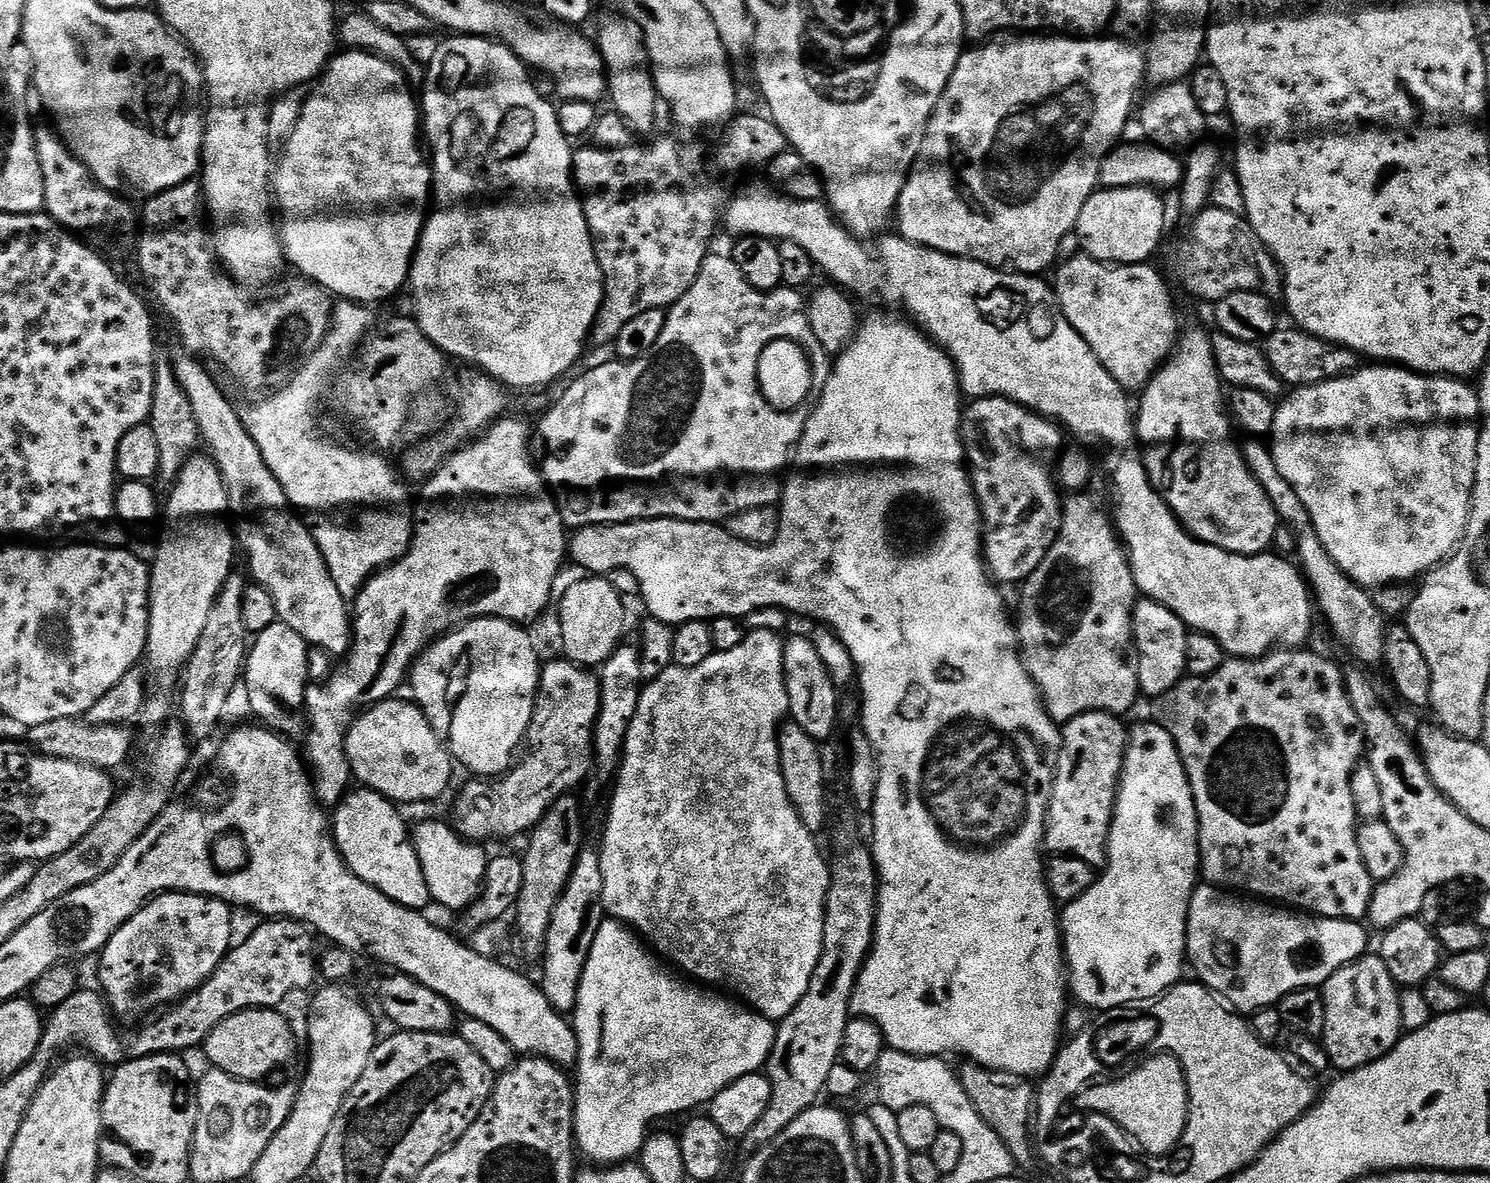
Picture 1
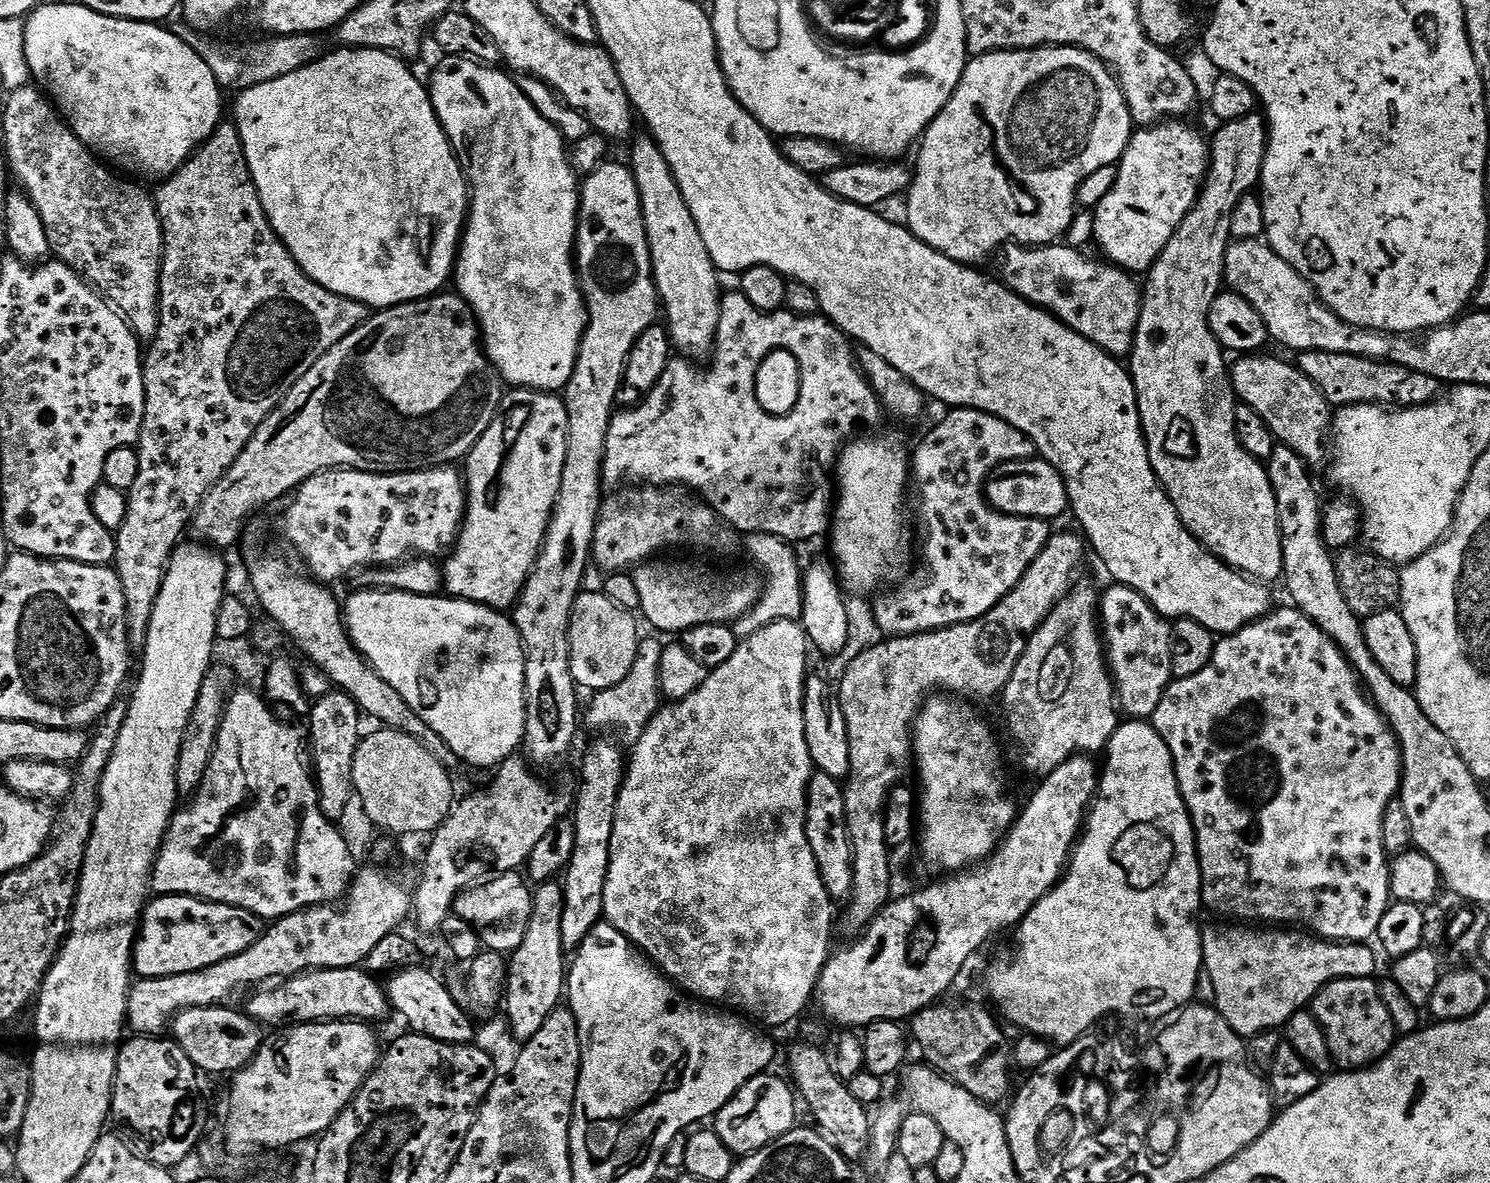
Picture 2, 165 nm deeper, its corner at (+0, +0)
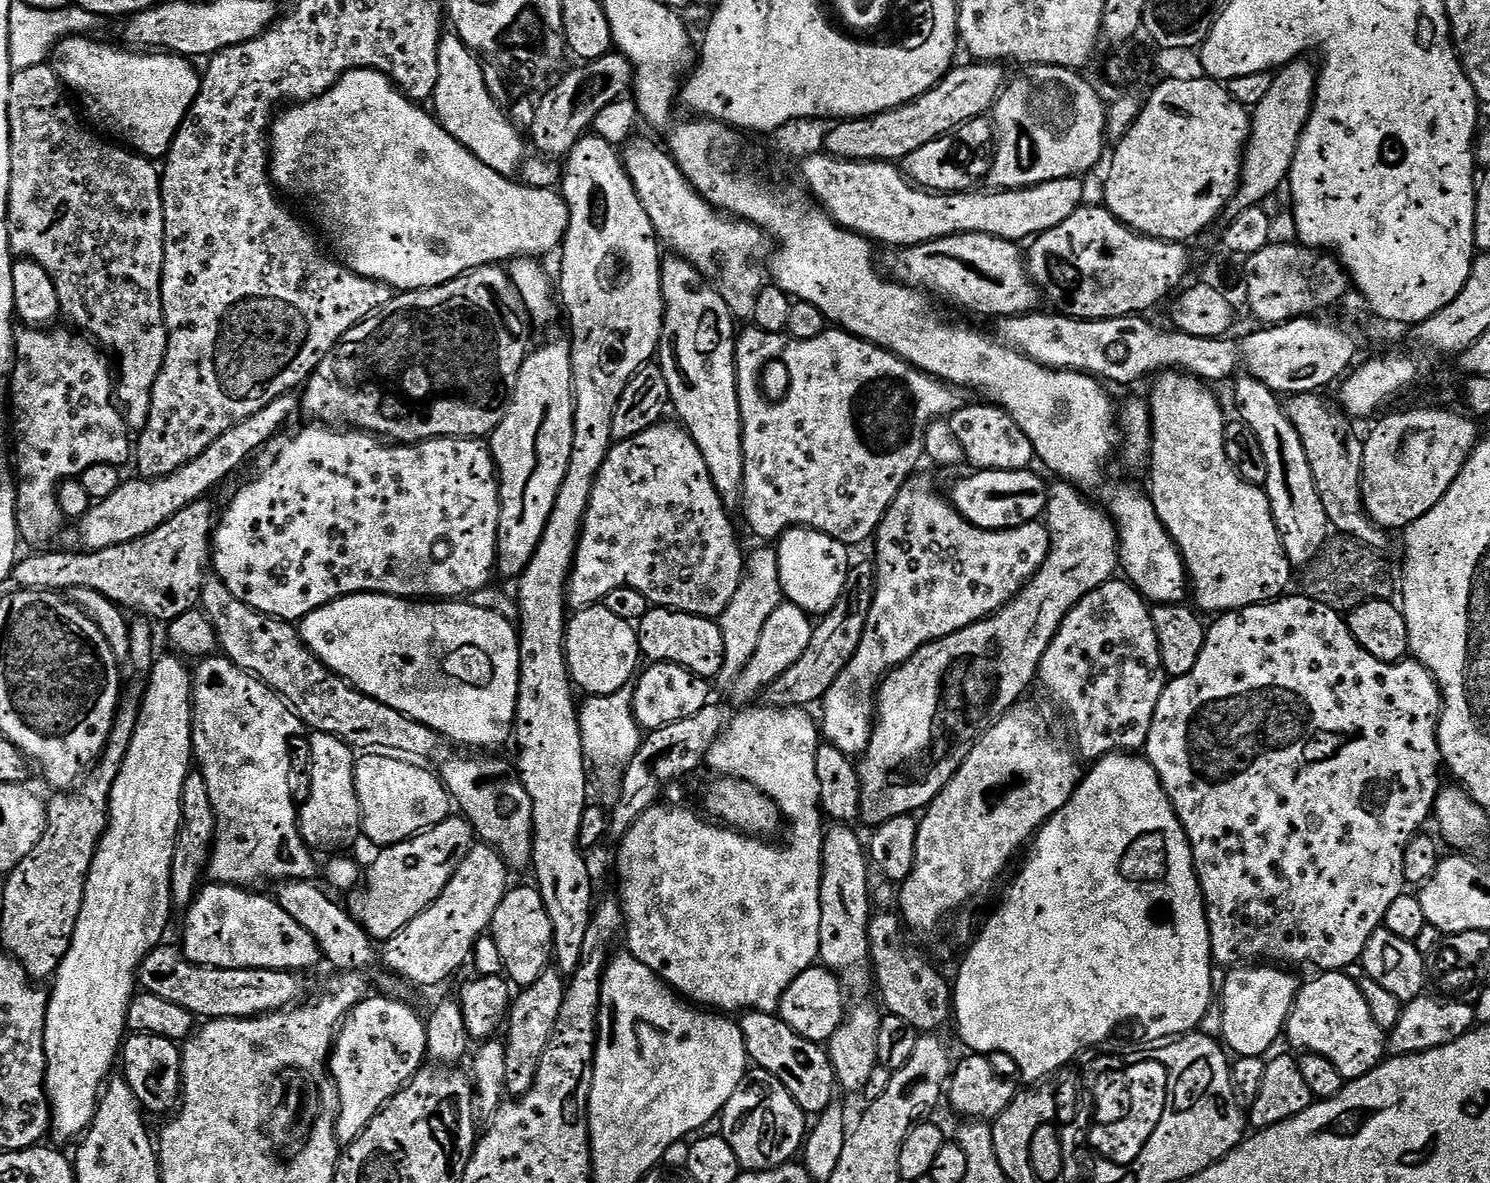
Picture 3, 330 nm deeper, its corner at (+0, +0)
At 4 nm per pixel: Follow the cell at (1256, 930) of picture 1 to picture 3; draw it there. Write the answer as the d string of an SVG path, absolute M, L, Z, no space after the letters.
M1237 966L1228 972L1222 993L1222 1040L1229 1053L1236 1056L1264 1056L1273 1051L1272 1043L1279 1036L1281 1039L1301 986L1301 981L1295 980L1288 972L1291 971L1280 966Z

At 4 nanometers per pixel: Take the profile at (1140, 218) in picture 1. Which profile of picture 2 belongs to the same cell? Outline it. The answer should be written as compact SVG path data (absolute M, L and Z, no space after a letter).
M1169 118L1158 124L1140 126L1133 131L1132 141L1126 146L1116 168L1116 181L1111 190L1095 208L1095 247L1104 251L1107 263L1124 269L1129 274L1147 273L1152 263L1166 250L1166 242L1178 230L1186 214L1196 205L1200 190L1204 187L1204 177L1208 174L1209 141L1200 137L1200 132L1183 119Z

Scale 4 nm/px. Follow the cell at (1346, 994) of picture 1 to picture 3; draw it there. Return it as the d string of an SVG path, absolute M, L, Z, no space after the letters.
M1344 970L1320 972L1309 984L1301 983L1286 1025L1286 1040L1288 1036L1289 1042L1300 1048L1301 1053L1313 1052L1322 1054L1322 1058L1330 1058L1330 1062L1334 1062L1338 1074L1342 1074L1345 1082L1357 1080L1373 1072L1384 1063L1388 1052L1386 1029L1374 1022L1374 1014L1370 1014L1370 1006L1366 1006L1366 998L1362 998L1359 983L1355 979L1352 981L1348 975L1349 973Z

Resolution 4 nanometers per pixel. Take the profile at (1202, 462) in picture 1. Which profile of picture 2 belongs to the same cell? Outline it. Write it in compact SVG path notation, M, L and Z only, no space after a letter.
M1259 111L1246 114L1246 118L1234 118L1233 120L1223 121L1219 125L1213 136L1210 136L1210 147L1208 149L1208 174L1204 177L1204 187L1200 190L1200 197L1196 199L1196 205L1189 210L1186 218L1178 226L1176 233L1166 242L1166 250L1152 267L1146 273L1146 279L1142 284L1142 299L1140 302L1140 317L1136 327L1136 337L1132 343L1130 353L1130 375L1132 384L1136 388L1136 401L1140 411L1140 424L1144 428L1144 440L1148 443L1148 453L1150 462L1154 466L1156 476L1160 479L1160 485L1164 487L1164 492L1170 498L1172 505L1178 510L1180 520L1186 526L1186 530L1192 537L1203 544L1213 556L1217 556L1223 564L1229 564L1237 572L1243 572L1245 576L1261 582L1279 581L1284 575L1284 563L1282 562L1282 538L1280 537L1280 523L1278 522L1278 502L1274 498L1272 483L1268 477L1267 467L1261 461L1254 459L1250 454L1246 454L1244 447L1238 442L1236 431L1234 430L1234 414L1236 413L1236 391L1232 389L1232 378L1230 375L1230 364L1226 357L1225 349L1214 338L1210 330L1210 306L1214 298L1220 295L1225 287L1224 283L1224 255L1230 243L1230 214L1234 214L1234 206L1243 196L1249 195L1260 183L1260 171L1266 158L1268 149L1268 122Z

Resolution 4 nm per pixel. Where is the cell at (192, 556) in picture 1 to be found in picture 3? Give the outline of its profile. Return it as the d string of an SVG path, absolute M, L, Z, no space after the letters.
M161 655L153 663L152 673L146 678L144 699L140 702L140 717L134 730L134 738L130 742L130 750L126 750L126 758L122 762L122 770L112 787L112 795L108 798L108 829L104 831L104 837L96 848L96 853L90 866L90 874L86 878L86 890L82 898L82 910L76 919L74 926L74 938L70 942L70 950L60 963L54 979L50 984L50 995L48 998L48 1013L46 1014L46 1030L44 1031L44 1045L46 1046L46 1082L44 1088L48 1092L48 1107L50 1109L50 1128L53 1133L57 1132L64 1140L75 1141L83 1137L96 1113L96 1107L100 1105L100 1094L104 1091L106 1081L113 1075L112 1067L122 1052L122 1045L126 1039L128 1027L128 1007L134 993L138 988L138 973L140 964L146 958L146 954L154 948L161 947L164 931L172 920L172 863L174 862L174 850L176 839L180 833L180 819L182 818L182 786L186 782L188 773L194 764L194 749L192 747L192 678L193 673L189 665L183 659L175 655Z

